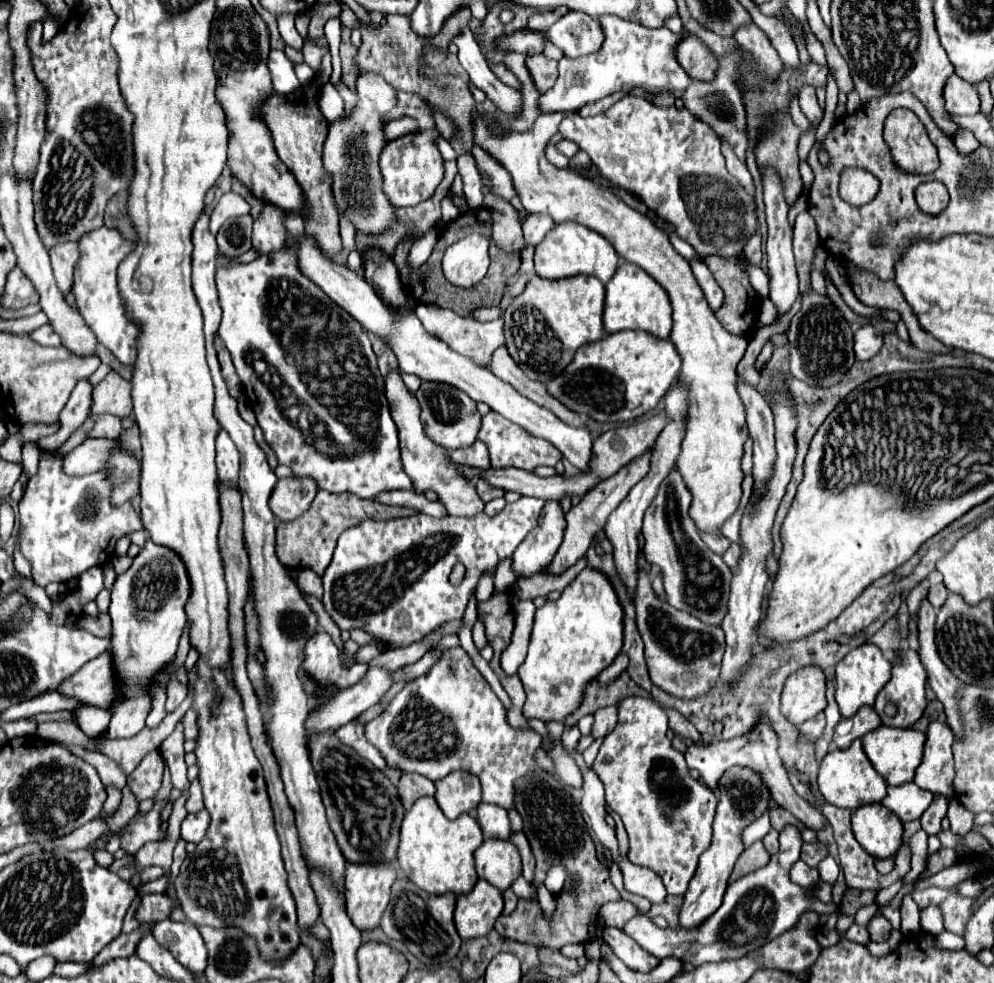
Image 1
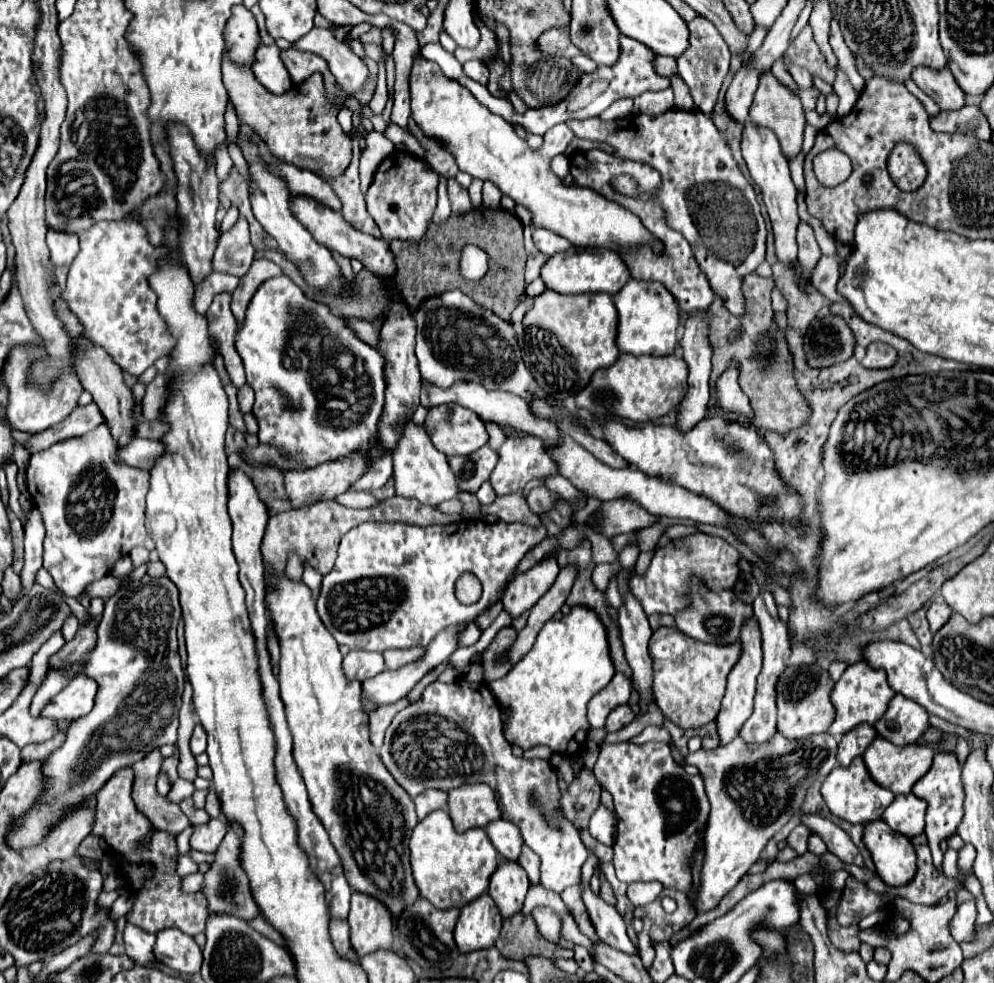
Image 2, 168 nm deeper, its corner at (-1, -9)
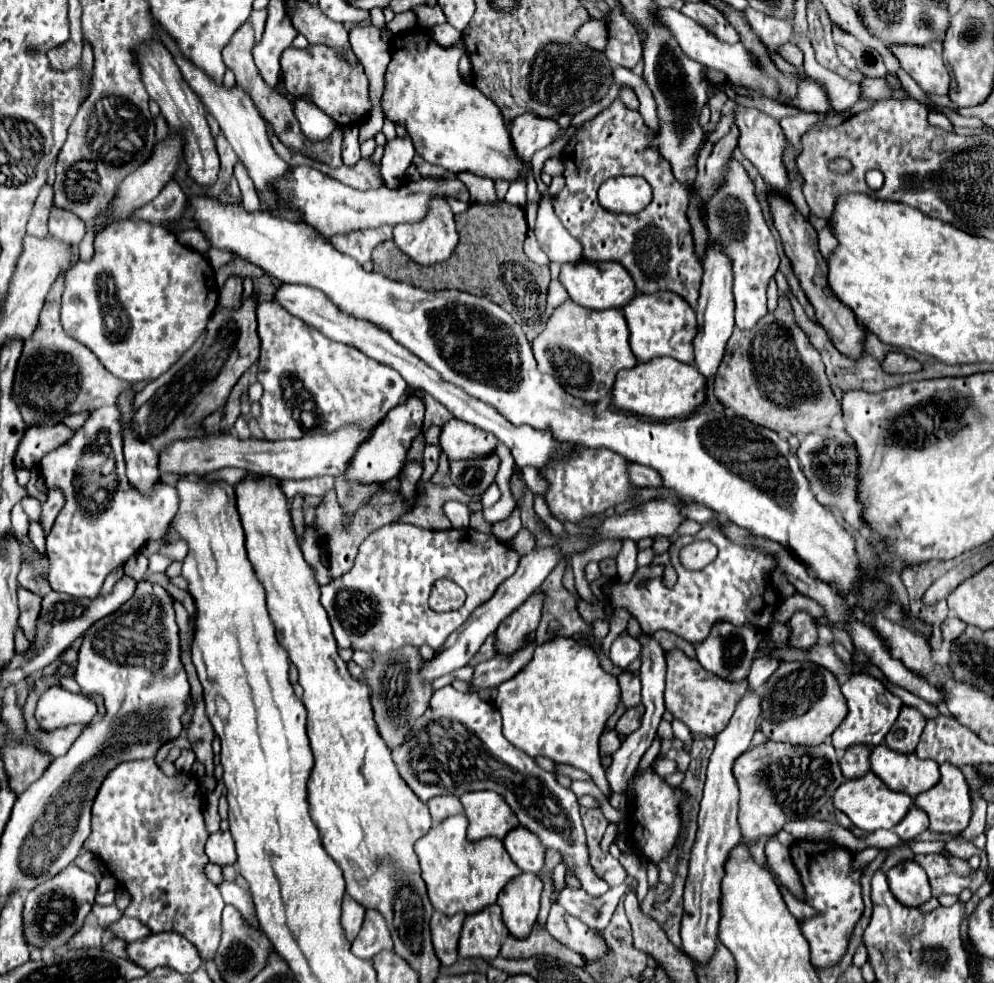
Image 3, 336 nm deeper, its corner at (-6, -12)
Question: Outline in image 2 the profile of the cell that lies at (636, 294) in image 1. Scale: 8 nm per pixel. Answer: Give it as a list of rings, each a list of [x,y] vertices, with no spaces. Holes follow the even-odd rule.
[[[629,279],[627,285],[613,295],[619,313],[619,351],[631,355],[671,355],[677,343],[677,301],[671,293],[655,283]]]

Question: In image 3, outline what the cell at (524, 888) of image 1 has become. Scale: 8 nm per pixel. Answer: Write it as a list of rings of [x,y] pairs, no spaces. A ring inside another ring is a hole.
[[[552,904],[552,910],[550,910],[548,922],[546,922],[546,930],[560,944],[576,950],[584,958],[602,958],[606,954],[606,944],[600,938],[600,934],[586,928],[582,924],[582,920],[576,920],[558,904]]]

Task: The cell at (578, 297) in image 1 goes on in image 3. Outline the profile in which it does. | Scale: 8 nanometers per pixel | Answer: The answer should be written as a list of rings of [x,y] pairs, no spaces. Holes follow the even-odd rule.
[[[566,300],[552,312],[546,330],[532,342],[532,350],[540,372],[554,376],[566,392],[572,392],[572,396],[586,402],[598,402],[600,398],[610,396],[616,374],[634,368],[638,362],[628,344],[628,326],[622,310],[612,308],[596,312],[578,306],[572,300]]]

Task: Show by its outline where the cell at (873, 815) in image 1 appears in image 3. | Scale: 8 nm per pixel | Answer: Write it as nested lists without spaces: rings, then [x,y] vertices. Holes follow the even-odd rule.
[[[914,860],[892,868],[886,876],[896,900],[900,900],[900,904],[908,904],[908,908],[918,908],[932,898],[928,876]]]

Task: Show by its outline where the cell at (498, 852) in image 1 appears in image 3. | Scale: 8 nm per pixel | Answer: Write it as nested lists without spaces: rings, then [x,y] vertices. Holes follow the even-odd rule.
[[[536,874],[516,876],[498,896],[502,920],[510,934],[518,940],[530,936],[540,910],[542,880]]]

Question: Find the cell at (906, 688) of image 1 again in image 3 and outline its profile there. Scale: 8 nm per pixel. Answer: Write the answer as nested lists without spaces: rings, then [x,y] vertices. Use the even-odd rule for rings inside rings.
[[[902,706],[900,716],[892,726],[892,732],[888,732],[886,736],[886,746],[902,754],[912,754],[918,746],[924,724],[926,724],[926,718],[920,714],[920,710]]]

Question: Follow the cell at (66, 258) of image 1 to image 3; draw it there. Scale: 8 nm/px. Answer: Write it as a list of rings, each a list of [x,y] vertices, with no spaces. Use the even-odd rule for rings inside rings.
[[[52,206],[52,214],[48,218],[48,230],[52,236],[58,236],[64,242],[78,244],[86,234],[86,224],[76,214]]]

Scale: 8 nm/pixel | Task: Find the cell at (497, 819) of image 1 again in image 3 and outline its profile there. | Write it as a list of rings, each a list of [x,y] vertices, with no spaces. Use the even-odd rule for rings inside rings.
[[[518,826],[508,832],[508,836],[504,838],[504,848],[522,872],[538,874],[544,868],[546,848],[540,844],[538,836],[528,832],[526,828]]]

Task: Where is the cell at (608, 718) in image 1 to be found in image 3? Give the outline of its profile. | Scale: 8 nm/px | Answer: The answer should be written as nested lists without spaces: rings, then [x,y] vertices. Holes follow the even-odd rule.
[[[638,704],[634,708],[628,708],[624,712],[624,716],[618,720],[616,724],[616,730],[620,736],[628,736],[632,732],[636,732],[636,728],[640,728],[640,720],[642,720],[642,714],[644,714],[644,706]]]

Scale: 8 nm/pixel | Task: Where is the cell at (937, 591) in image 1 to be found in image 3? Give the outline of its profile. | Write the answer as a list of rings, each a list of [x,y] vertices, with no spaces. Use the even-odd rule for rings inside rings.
[[[956,616],[946,618],[946,622],[942,624],[942,634],[944,634],[944,640],[946,640],[946,642],[956,640],[956,636],[960,636],[960,634],[964,632],[964,628],[966,628],[966,624],[964,624],[960,618],[956,618]]]

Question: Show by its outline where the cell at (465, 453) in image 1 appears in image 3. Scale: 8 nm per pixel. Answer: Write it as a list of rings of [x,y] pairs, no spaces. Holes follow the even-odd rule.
[[[496,454],[476,458],[476,460],[450,462],[450,480],[464,494],[482,496],[486,488],[494,482],[498,466],[500,466],[500,458]]]

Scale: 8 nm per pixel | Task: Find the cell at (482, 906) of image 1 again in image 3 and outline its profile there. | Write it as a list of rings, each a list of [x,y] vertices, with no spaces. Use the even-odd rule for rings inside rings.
[[[492,904],[476,914],[468,914],[462,926],[458,956],[492,960],[498,956],[502,942],[508,938],[508,928],[502,922],[500,906]]]

